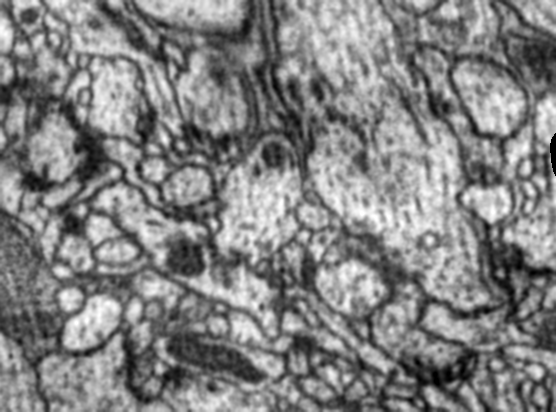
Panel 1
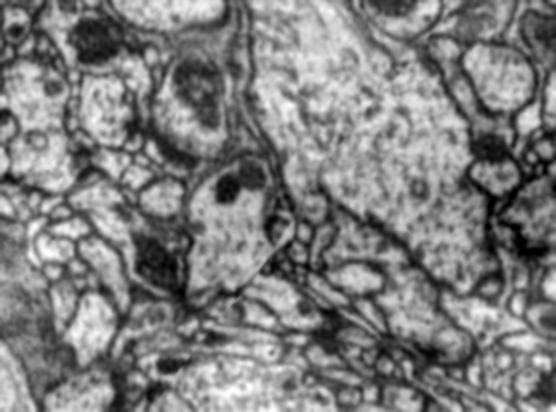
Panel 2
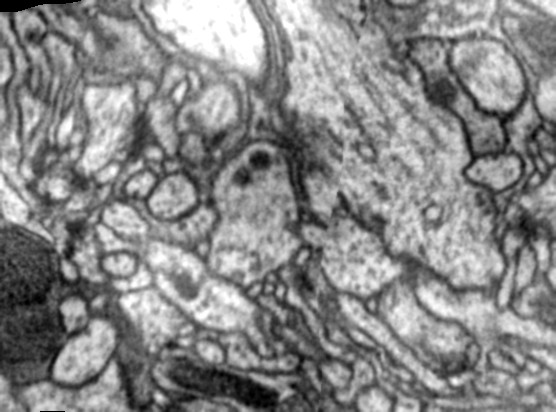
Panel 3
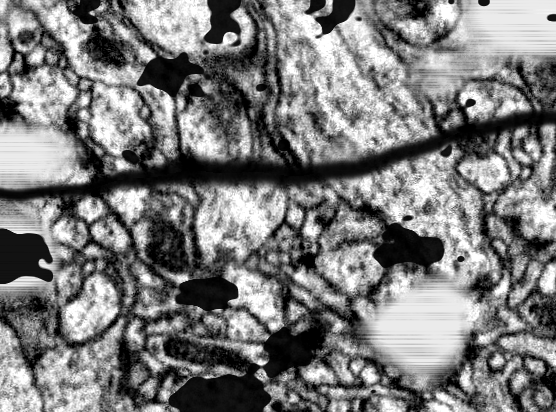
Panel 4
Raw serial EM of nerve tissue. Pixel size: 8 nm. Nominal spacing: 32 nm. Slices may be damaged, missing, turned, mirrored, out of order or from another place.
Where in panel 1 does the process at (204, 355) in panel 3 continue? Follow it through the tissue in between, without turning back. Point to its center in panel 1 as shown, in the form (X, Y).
(219, 327)

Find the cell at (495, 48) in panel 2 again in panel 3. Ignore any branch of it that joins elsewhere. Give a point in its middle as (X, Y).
(489, 71)

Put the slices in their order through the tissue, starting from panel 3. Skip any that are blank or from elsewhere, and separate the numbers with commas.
3, 1, 4, 2

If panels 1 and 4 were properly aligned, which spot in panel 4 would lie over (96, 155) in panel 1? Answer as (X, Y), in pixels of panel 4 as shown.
(96, 169)

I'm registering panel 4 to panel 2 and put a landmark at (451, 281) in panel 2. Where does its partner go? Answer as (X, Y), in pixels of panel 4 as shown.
(447, 273)

